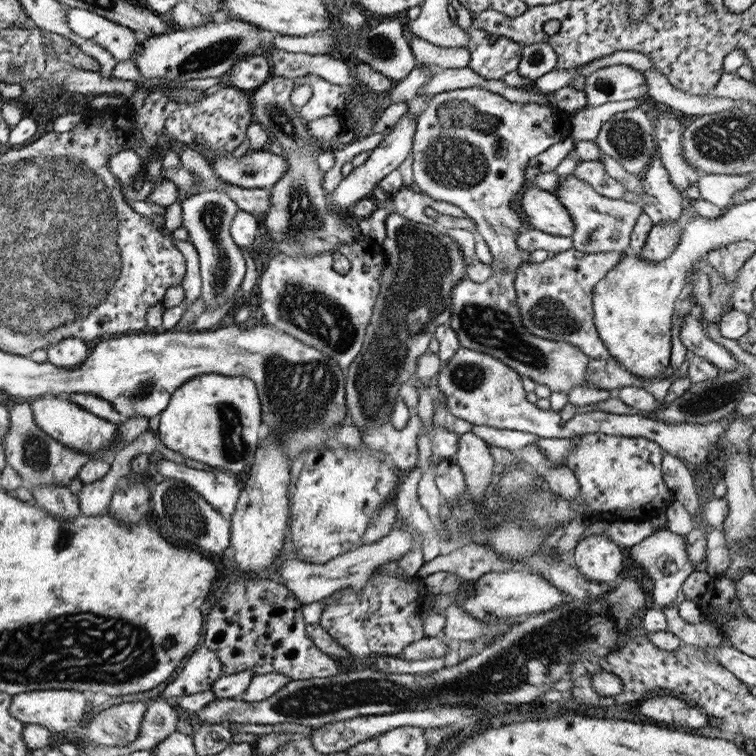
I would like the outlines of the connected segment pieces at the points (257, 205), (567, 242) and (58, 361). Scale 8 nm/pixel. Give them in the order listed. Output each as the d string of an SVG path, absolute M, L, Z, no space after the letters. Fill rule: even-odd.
M223 182L222 190L238 206L238 210L251 213L253 216L266 214L269 208L269 189L241 188Z
M530 229L519 232L516 238L517 248L524 250L527 254L530 254L535 249L543 249L548 252L548 256L551 257L558 252L563 252L572 248L571 237L553 236L552 234L537 230Z
M69 337L46 348L46 361L55 368L79 368L86 356L85 343L78 338Z

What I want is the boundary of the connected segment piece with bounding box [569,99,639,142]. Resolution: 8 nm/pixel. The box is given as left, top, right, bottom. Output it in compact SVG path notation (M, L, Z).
M627 99L615 102L606 102L599 106L590 106L573 113L570 119L570 138L575 141L593 141L601 125L616 112L638 108L639 101Z

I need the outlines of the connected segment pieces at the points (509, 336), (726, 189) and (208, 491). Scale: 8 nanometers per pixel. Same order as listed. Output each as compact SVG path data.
M505 271L503 276L491 276L489 280L476 283L469 277L461 277L450 292L450 317L447 324L457 335L463 348L483 352L496 358L521 378L532 380L535 385L545 385L552 392L567 394L574 386L587 386L583 372L588 356L566 342L545 341L533 336L521 324L514 279Z
M702 174L696 183L700 198L724 209L733 205L731 196L747 187L746 176L725 176L723 174Z
M164 459L156 462L160 478L174 478L189 485L225 520L231 518L240 491L240 476L229 471L205 471Z

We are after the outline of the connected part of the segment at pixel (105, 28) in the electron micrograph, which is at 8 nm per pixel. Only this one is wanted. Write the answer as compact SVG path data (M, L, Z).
M68 6L65 22L75 36L83 40L91 40L107 49L116 62L129 58L132 60L138 48L144 45L144 42L135 39L131 29L82 8Z

